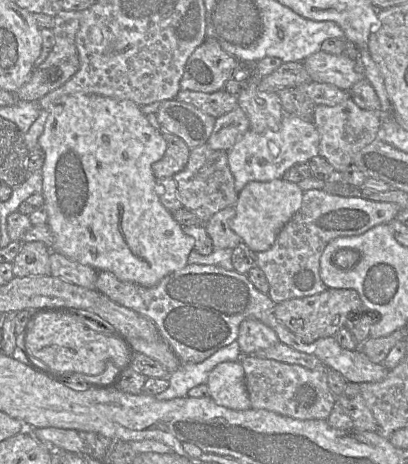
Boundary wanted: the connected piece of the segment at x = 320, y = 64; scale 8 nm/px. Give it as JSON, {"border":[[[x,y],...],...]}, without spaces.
{"border":[[[319,50],[305,58],[302,62],[312,82],[332,84],[344,91],[349,91],[354,84],[364,79],[363,73],[357,66],[356,61],[344,54],[335,55]]]}

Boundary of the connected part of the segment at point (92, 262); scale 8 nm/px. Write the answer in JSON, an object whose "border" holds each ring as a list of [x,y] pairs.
{"border":[[[76,93],[63,96],[52,104],[44,131],[38,139],[38,146],[45,153],[45,161],[41,169],[43,176],[42,195],[48,213],[47,224],[54,235],[54,244],[51,250],[57,251],[73,261],[89,265],[97,271],[111,272],[119,280],[133,282],[144,287],[152,287],[166,275],[187,265],[187,257],[194,249],[194,239],[183,232],[182,227],[172,217],[172,213],[160,201],[152,165],[164,156],[167,144],[160,132],[151,126],[140,107],[131,100],[101,95]]]}

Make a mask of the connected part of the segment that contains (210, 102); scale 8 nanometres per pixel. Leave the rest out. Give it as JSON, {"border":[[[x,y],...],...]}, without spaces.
{"border":[[[224,89],[213,93],[180,90],[175,99],[191,104],[214,118],[218,118],[238,106],[237,96],[229,94]]]}

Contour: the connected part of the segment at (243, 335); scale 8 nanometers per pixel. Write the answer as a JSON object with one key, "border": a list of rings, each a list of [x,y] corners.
{"border":[[[248,318],[239,325],[236,341],[243,355],[252,355],[273,346],[279,339],[272,329],[256,319]]]}

